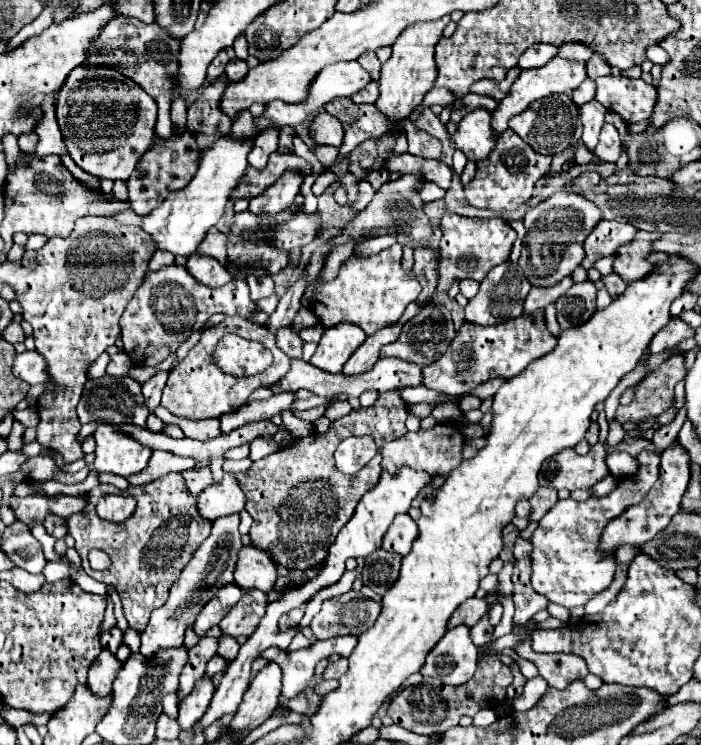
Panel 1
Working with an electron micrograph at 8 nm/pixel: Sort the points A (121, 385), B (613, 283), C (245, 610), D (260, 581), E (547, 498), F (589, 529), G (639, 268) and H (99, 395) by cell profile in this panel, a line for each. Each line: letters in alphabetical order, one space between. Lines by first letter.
A H
B
C
D
E
F
G

